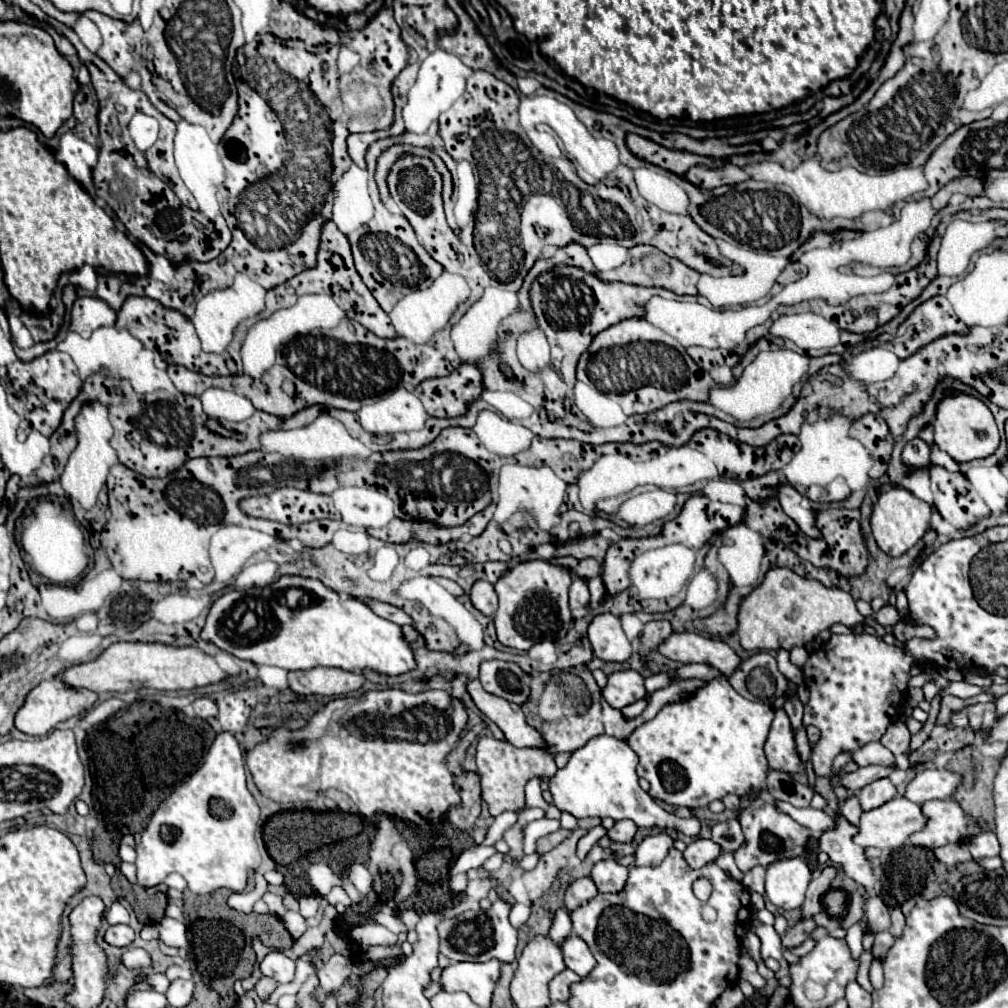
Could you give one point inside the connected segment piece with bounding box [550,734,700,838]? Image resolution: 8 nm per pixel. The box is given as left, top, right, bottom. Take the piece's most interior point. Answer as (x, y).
(600, 779)

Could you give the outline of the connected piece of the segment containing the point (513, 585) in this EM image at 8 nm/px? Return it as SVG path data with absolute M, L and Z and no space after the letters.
M544 560L522 562L508 570L494 586L500 598L500 608L494 614L498 642L508 648L530 650L538 642L558 642L560 638L564 638L572 624L572 614L568 608L570 582L572 576L566 568L554 566Z

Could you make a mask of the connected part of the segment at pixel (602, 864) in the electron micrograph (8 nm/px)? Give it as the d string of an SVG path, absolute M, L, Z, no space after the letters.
M608 858L608 860L600 860L594 864L592 872L590 872L590 878L594 880L598 892L606 894L616 894L624 888L626 884L626 878L628 878L628 868L620 866L614 858Z

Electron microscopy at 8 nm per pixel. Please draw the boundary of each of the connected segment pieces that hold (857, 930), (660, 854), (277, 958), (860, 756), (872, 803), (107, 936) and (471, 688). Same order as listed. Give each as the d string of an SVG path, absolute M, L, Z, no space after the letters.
M854 924L854 926L848 930L846 942L848 942L850 950L852 950L852 958L858 960L860 954L862 954L862 928L860 928L860 924Z
M656 834L644 838L634 852L634 866L658 866L672 846L668 834Z
M270 952L262 964L260 970L264 976L274 978L276 982L284 984L284 982L292 982L294 980L294 972L296 972L296 962L288 956L284 956L282 952Z
M870 742L868 746L862 746L860 750L850 752L850 756L852 756L852 762L856 762L858 766L870 766L870 764L896 766L892 752L886 750L880 742Z
M888 778L876 780L876 782L864 786L858 792L858 800L860 800L860 806L862 806L864 812L874 810L876 806L882 806L884 802L892 800L894 796L896 796L896 788L894 788L894 784Z
M118 924L118 926L110 926L106 932L104 932L104 942L108 942L110 946L118 946L118 948L126 948L134 942L136 934L130 926L126 924Z
M478 680L468 682L468 692L474 698L476 706L504 732L506 740L512 746L516 746L516 748L542 748L542 750L548 748L542 734L526 722L520 706L516 706L514 702L502 700L494 694L488 694Z

